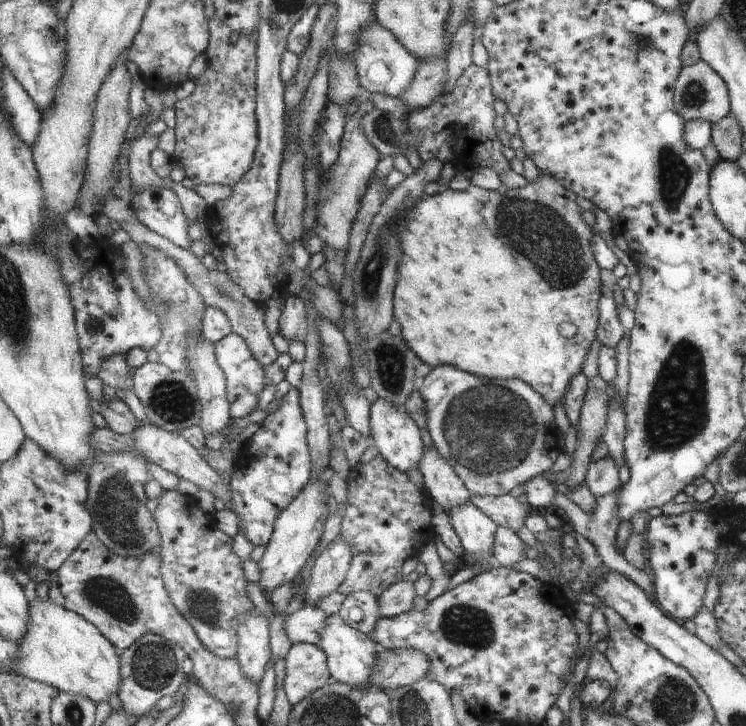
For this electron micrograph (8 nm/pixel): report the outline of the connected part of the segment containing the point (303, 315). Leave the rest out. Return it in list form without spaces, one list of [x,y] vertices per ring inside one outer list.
[[[289,296],[285,302],[278,320],[278,333],[289,343],[295,338],[307,340],[309,332],[307,306],[301,298]]]

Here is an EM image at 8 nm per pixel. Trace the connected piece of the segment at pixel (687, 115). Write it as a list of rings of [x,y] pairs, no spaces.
[[[701,60],[680,68],[675,86],[673,86],[672,99],[673,110],[683,122],[700,120],[705,124],[713,124],[729,114],[729,100],[725,83],[716,72],[713,72],[712,68]]]

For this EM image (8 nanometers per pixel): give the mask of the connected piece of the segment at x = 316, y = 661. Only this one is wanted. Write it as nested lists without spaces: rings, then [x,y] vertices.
[[[313,643],[292,645],[286,656],[285,692],[291,704],[301,704],[313,692],[329,685],[328,656]]]

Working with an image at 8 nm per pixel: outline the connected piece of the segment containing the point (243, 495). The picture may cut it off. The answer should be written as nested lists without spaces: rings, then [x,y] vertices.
[[[298,388],[283,396],[281,404],[260,424],[259,431],[235,454],[235,472],[230,485],[233,491],[232,509],[237,513],[240,532],[256,546],[271,542],[277,519],[283,511],[306,489],[313,472],[313,457],[309,448],[309,427],[301,408]]]

